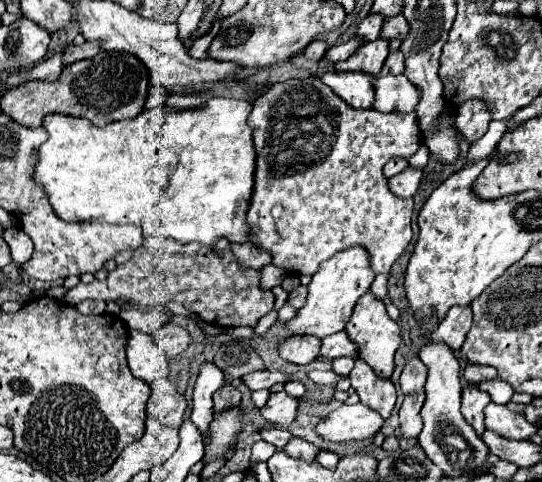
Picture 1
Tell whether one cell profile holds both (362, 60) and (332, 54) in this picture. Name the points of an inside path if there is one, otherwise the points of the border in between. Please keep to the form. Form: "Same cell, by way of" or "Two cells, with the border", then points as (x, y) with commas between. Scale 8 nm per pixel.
Two cells, with the border (334, 64), (339, 61), (346, 61), (349, 57), (352, 57), (354, 52), (357, 52), (358, 48), (365, 45), (366, 42)

